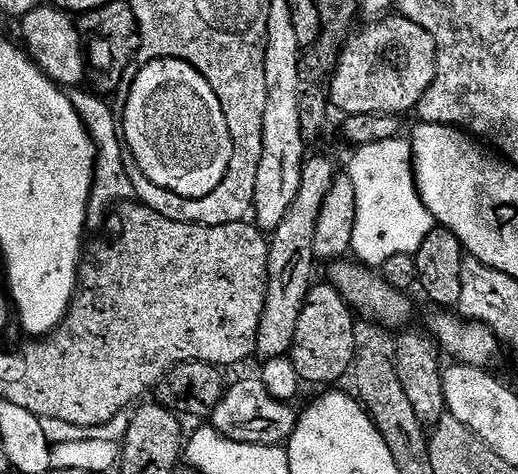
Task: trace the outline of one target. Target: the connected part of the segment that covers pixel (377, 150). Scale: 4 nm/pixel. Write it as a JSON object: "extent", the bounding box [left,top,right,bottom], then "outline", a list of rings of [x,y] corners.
{"extent":[346,136,434,267],"outline":[[[403,136],[386,139],[382,143],[370,143],[355,150],[346,169],[346,175],[354,183],[354,199],[358,199],[358,215],[354,219],[354,239],[351,252],[355,260],[365,267],[379,267],[393,255],[415,255],[422,247],[422,239],[434,228],[432,212],[422,203],[416,189],[416,174],[412,168],[412,142]]]}

